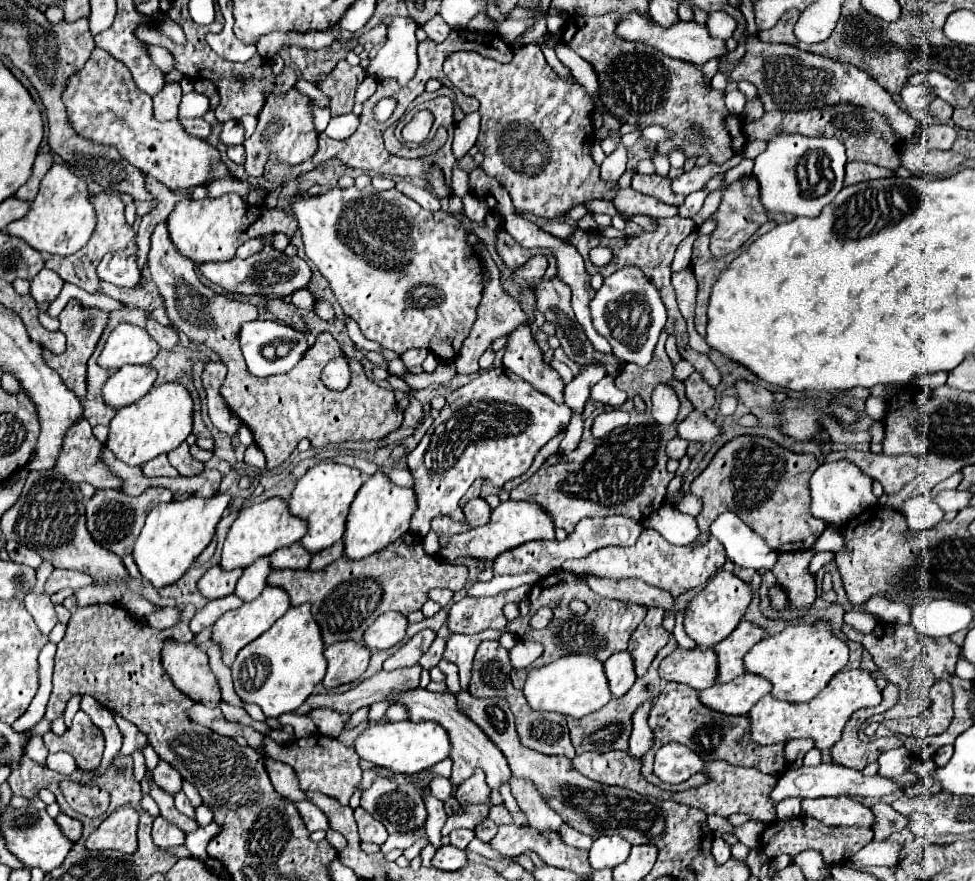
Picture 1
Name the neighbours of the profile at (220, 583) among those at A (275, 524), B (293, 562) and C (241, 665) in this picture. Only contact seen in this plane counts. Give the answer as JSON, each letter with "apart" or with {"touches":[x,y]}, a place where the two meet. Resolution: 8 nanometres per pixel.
{"A":{"touches":[230,570]},"B":"apart","C":"apart"}

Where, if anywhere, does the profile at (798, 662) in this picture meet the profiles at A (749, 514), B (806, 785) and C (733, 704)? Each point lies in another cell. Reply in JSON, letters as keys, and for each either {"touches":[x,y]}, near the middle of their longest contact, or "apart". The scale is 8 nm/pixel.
{"A":"apart","B":"apart","C":{"touches":[763,677]}}

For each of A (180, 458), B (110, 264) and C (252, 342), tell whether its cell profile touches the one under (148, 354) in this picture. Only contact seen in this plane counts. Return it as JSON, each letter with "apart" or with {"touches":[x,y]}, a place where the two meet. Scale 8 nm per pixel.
{"A":"apart","B":"apart","C":"apart"}

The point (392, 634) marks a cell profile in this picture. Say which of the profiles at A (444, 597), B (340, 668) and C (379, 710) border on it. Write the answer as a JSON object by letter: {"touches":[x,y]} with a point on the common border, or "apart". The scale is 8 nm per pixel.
{"A":"apart","B":{"touches":[366,647]},"C":"apart"}

